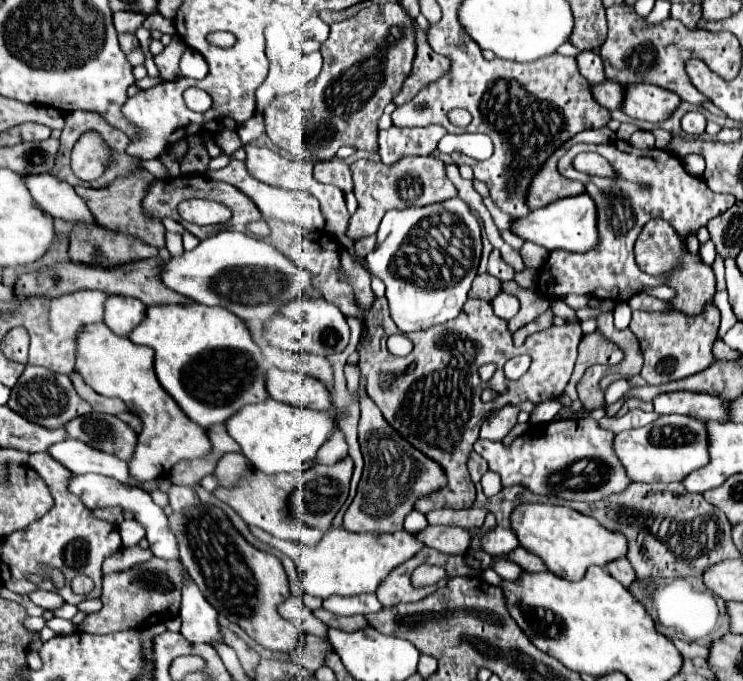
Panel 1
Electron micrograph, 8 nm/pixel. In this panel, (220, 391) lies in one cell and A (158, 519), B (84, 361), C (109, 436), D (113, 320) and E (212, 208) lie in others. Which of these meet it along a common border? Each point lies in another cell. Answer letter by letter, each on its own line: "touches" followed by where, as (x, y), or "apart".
A: apart
B: touches (161, 384)
C: apart
D: touches (139, 324)
E: apart

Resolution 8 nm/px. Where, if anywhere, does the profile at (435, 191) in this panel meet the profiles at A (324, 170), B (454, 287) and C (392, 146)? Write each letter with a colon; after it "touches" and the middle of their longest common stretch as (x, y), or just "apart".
A: touches (351, 178)
B: touches (411, 207)
C: touches (403, 158)

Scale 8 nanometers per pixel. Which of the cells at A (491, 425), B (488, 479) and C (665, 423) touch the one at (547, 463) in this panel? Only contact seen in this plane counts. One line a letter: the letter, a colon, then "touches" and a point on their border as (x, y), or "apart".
A: touches (491, 440)
B: touches (497, 476)
C: touches (620, 460)

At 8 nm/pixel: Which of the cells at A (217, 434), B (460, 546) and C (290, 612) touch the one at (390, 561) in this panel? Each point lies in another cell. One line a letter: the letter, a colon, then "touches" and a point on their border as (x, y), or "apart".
A: apart
B: touches (421, 541)
C: touches (301, 584)

